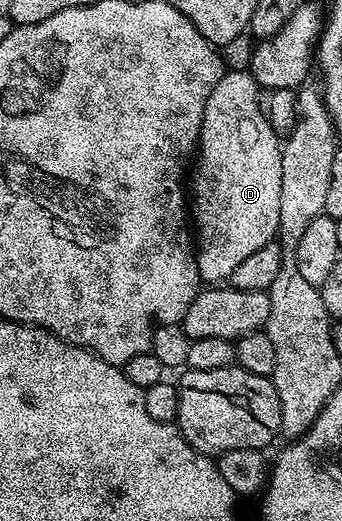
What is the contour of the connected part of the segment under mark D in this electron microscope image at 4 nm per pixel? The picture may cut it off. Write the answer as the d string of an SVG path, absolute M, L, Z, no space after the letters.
M229 69L219 85L211 89L211 97L207 97L207 105L203 109L201 137L192 168L191 219L195 224L197 268L202 280L209 285L224 284L250 253L263 249L263 245L274 242L277 237L279 193L283 193L282 140L269 123L262 96L260 99L257 94L259 88L248 70Z

